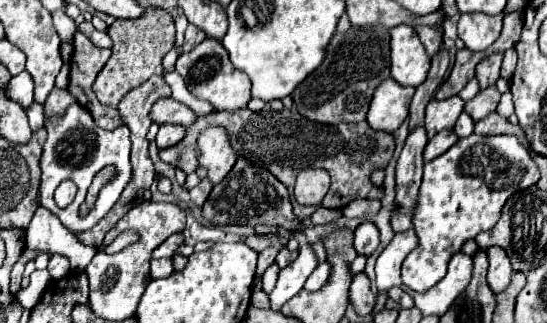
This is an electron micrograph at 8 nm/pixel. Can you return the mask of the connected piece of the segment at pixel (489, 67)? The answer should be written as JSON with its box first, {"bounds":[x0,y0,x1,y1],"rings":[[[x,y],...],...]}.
{"bounds":[476,54,502,90],"rings":[[[490,54],[484,62],[478,64],[476,80],[480,84],[480,90],[486,90],[488,86],[496,84],[496,80],[500,78],[500,64],[502,64],[502,54]]]}

